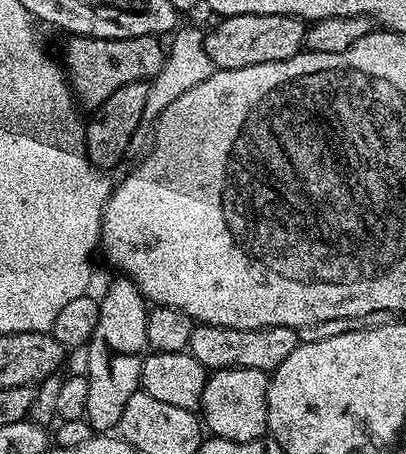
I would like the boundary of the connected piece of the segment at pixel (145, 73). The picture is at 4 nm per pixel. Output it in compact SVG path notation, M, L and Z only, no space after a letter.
M71 36L68 41L68 44L63 48L61 63L66 71L76 101L84 109L87 107L87 110L99 108L101 102L105 102L105 98L109 98L109 94L113 94L113 90L121 90L121 86L125 86L129 82L150 81L161 70L165 55L164 41L157 36L138 36L137 38L121 38L120 40L93 38L92 36Z

